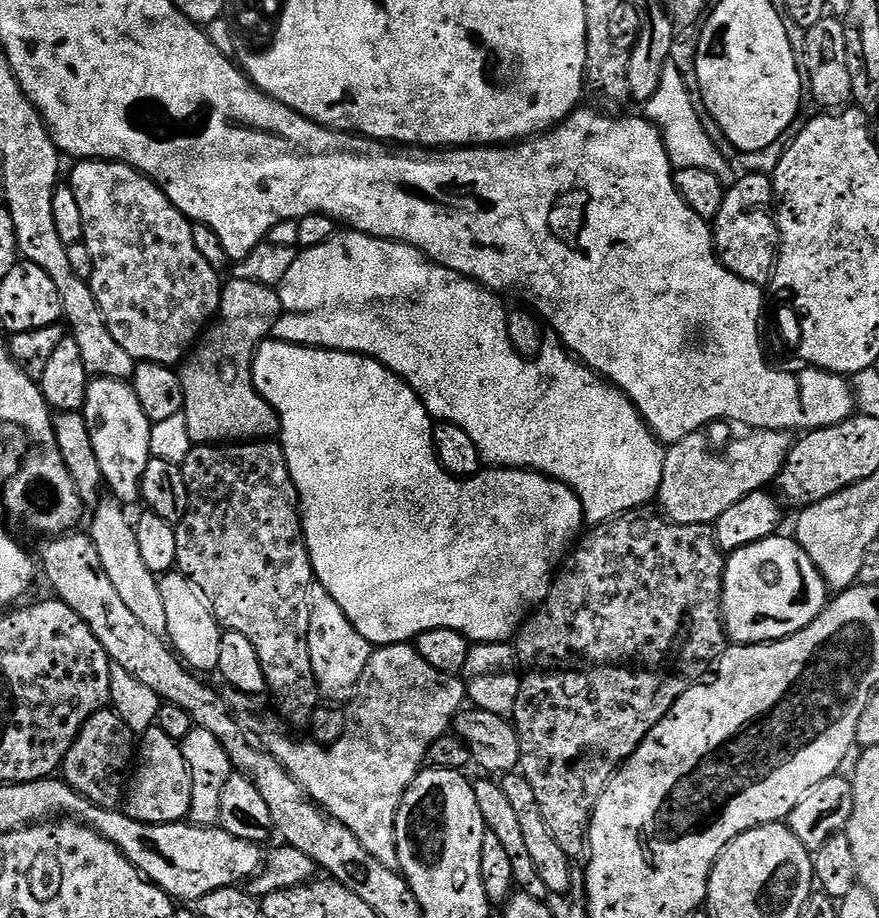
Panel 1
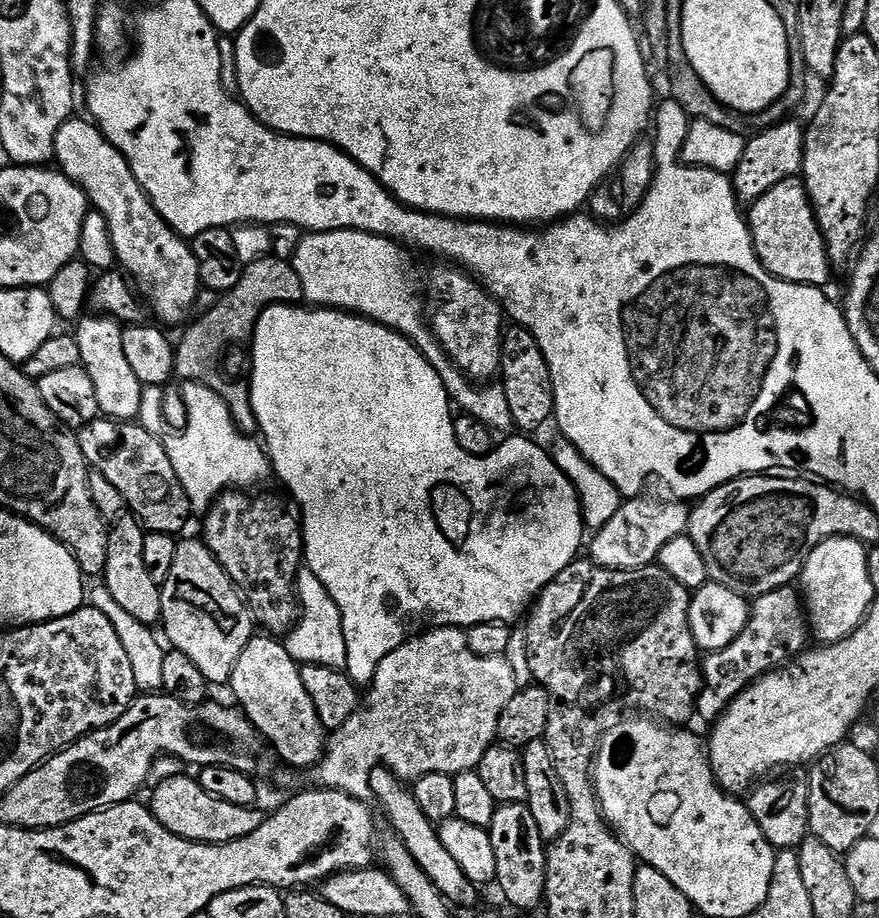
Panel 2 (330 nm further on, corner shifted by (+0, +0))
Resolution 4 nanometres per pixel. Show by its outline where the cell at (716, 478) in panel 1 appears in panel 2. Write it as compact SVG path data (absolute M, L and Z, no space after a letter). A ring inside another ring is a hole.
M625 499L620 505L618 514L614 514L614 518L610 518L610 522L606 522L606 526L595 529L593 536L596 537L592 540L592 553L590 553L592 563L610 570L630 570L631 572L635 568L646 568L657 563L662 546L666 546L666 542L687 533L690 515L690 508L687 503L671 502L672 504L663 504L660 500L644 499Z

